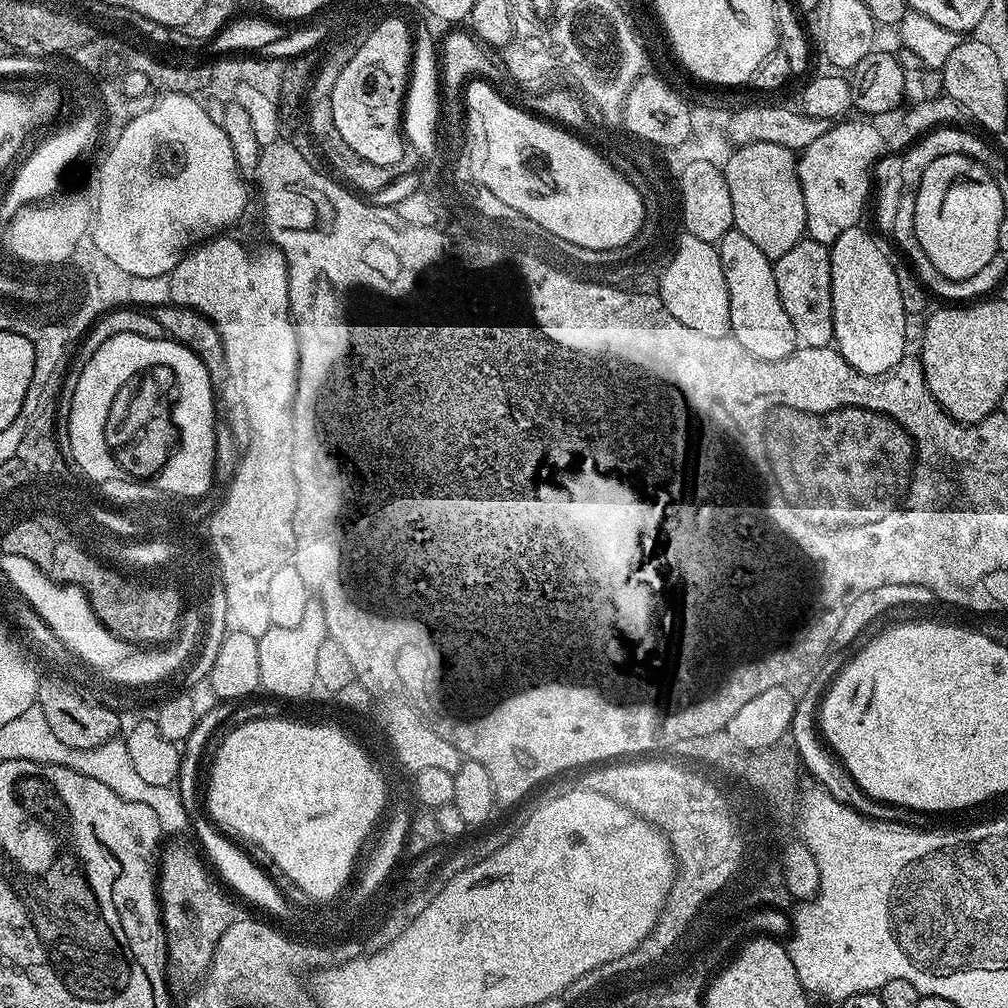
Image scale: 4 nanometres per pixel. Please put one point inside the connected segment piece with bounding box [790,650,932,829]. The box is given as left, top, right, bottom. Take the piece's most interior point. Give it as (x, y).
(829, 773)

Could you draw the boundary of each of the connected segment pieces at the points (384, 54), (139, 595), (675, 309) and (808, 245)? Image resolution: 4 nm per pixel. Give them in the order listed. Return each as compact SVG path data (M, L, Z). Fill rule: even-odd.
M390 22L385 28L380 28L377 36L372 36L372 40L368 39L363 43L362 48L353 54L331 90L332 117L338 134L342 134L342 142L346 142L346 146L350 146L354 154L378 166L400 164L403 161L404 148L406 150L405 134L402 131L402 113L413 58L406 52L406 38L409 34L409 25L400 22Z
M64 544L64 548L59 548L56 552L56 572L60 572L61 585L72 584L82 589L89 608L94 610L102 626L120 640L128 641L129 645L160 646L177 635L182 619L182 596L168 596L168 592L140 592L140 588L132 588L132 583L126 578L108 576L105 568L96 568L93 560L85 560L75 548L68 548L68 544Z
M684 234L681 235L681 240L678 239L674 244L672 261L670 266L666 266L666 274L662 274L662 282L660 283L660 301L664 303L664 308L674 318L678 318L678 322L682 322L682 326L690 326L690 330L698 330L698 334L706 334L706 338L722 338L731 333L730 326L730 294L726 290L726 274L722 274L722 262L720 261L720 249L716 244L710 242L702 242L702 238L694 238L693 236Z
M811 238L802 239L774 261L772 269L778 298L782 298L782 306L790 318L790 326L794 326L797 341L806 348L829 347L834 340L829 245Z

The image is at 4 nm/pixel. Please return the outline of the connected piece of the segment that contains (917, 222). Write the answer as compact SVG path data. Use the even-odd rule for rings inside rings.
M943 156L938 158L938 162L930 162L930 166L926 166L926 174L922 174L920 185L916 187L915 199L911 203L910 220L914 224L914 234L926 254L926 258L930 258L934 270L938 270L938 274L942 274L945 280L974 278L974 274L978 274L978 270L982 270L982 266L986 266L986 262L990 262L990 258L994 258L994 254L1000 245L1000 227L1003 218L1002 190L998 190L996 179L993 178L991 171L985 165L979 164L977 160L972 160L969 156Z

